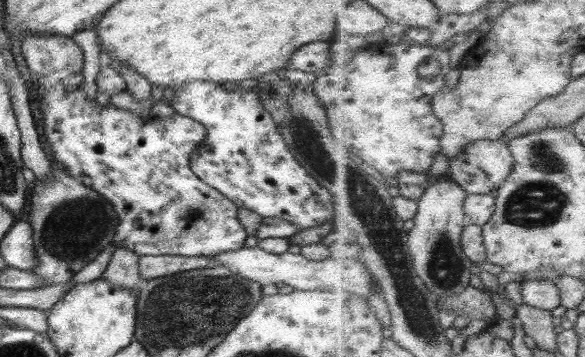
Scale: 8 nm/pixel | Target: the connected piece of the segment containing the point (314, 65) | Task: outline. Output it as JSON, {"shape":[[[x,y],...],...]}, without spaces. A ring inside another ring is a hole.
{"shape":[[[314,41],[306,43],[294,51],[289,58],[288,67],[315,75],[333,60],[328,43]]]}

